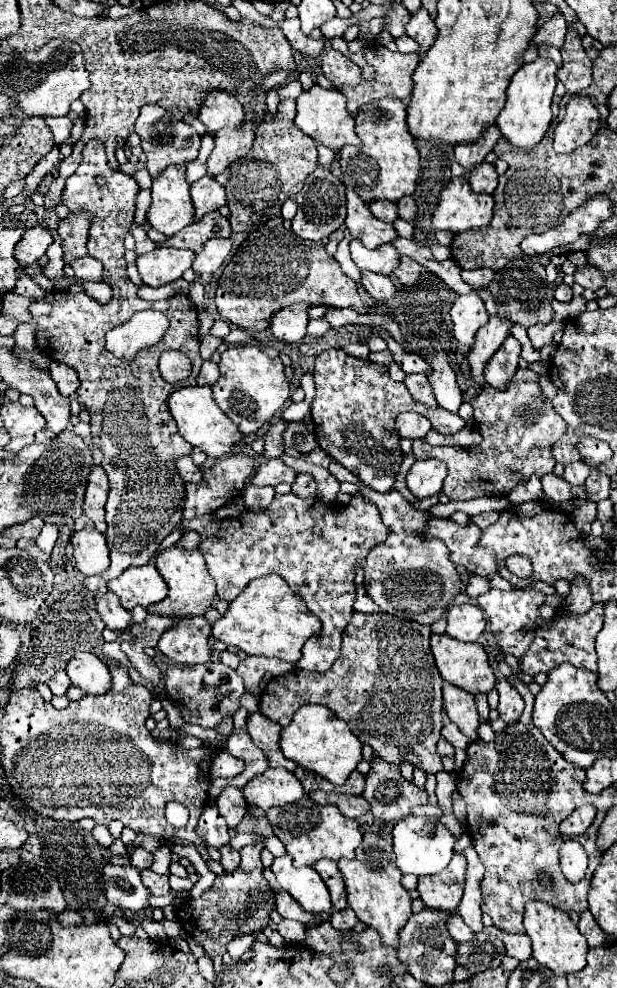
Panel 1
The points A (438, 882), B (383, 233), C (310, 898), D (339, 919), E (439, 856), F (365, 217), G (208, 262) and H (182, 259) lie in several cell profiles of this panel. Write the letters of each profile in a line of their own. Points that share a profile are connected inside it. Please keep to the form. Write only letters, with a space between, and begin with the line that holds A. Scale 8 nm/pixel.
A
B F
C
D
E
G
H

